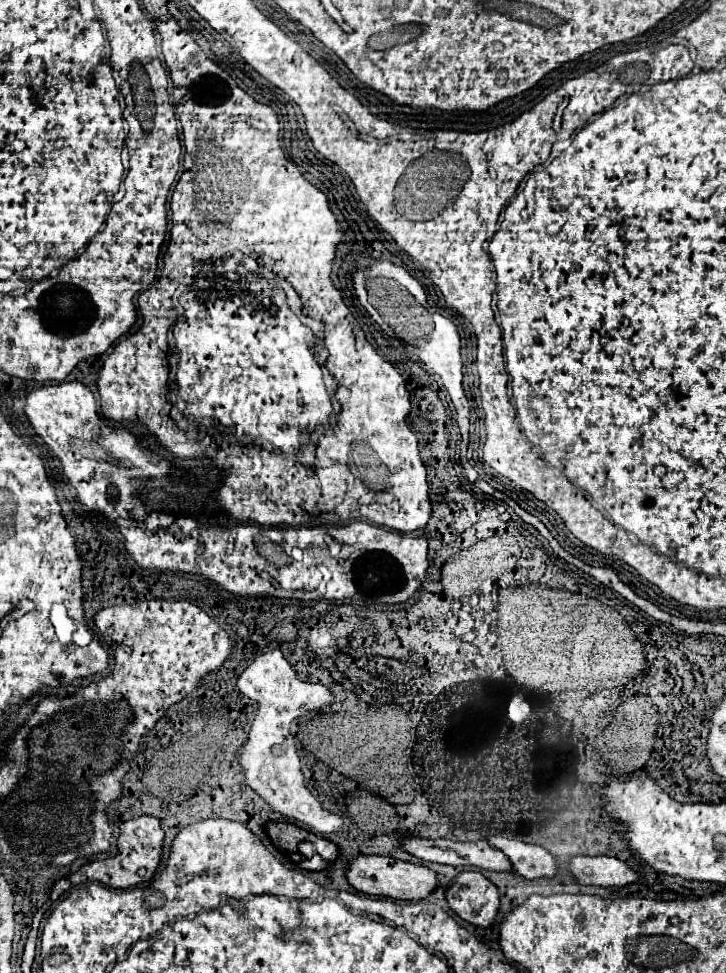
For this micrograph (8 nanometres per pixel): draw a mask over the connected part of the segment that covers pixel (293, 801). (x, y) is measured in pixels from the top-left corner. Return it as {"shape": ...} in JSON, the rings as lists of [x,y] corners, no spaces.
{"shape":[[[268,650],[258,656],[238,678],[238,688],[242,694],[256,698],[258,716],[250,728],[248,742],[242,748],[242,768],[248,786],[258,792],[276,812],[300,820],[320,834],[334,834],[342,828],[344,816],[340,812],[330,812],[318,804],[318,800],[304,786],[304,776],[300,774],[300,758],[294,740],[290,740],[290,722],[304,712],[320,712],[334,704],[334,692],[320,682],[304,682],[294,676],[294,670],[286,662],[280,650]]]}

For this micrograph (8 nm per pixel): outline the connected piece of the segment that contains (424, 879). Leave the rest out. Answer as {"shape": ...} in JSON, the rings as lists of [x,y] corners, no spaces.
{"shape":[[[358,856],[350,862],[350,872],[346,874],[352,888],[374,894],[374,896],[386,896],[394,900],[422,900],[430,896],[438,886],[438,874],[422,864],[402,862],[386,856]]]}

